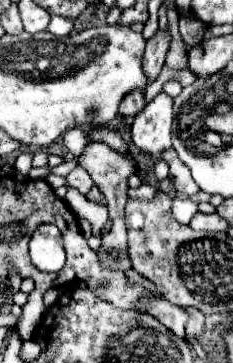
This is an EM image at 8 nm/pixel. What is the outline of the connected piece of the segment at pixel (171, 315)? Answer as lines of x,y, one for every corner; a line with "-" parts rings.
154,296
144,298
144,304
138,308
140,312
146,312
154,316
160,324
164,324
168,330
172,330
176,336
184,336
184,326
186,326
186,312
166,300
158,300

